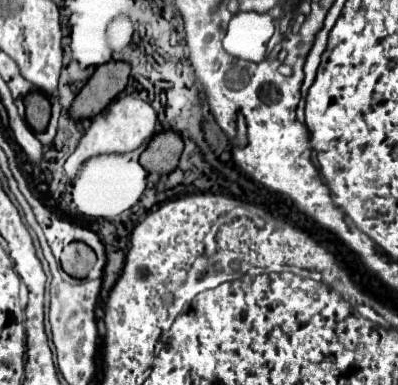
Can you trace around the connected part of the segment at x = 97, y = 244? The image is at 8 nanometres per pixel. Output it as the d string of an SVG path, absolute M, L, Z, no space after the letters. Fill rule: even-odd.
M77 226L77 234L81 234L81 240L73 240L73 242L84 242L90 246L96 253L97 261L106 261L106 250L104 244L101 244L99 236L95 232L91 232L89 228L83 228L83 226Z

